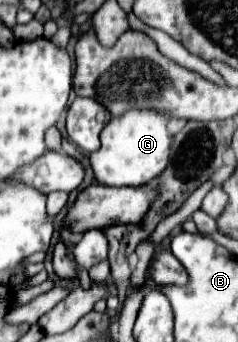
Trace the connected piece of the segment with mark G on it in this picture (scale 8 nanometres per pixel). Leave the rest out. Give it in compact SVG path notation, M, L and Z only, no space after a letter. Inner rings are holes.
M130 109L122 117L114 117L100 133L102 147L90 155L94 177L110 187L140 187L156 179L170 159L170 133L166 129L170 117L152 109Z

